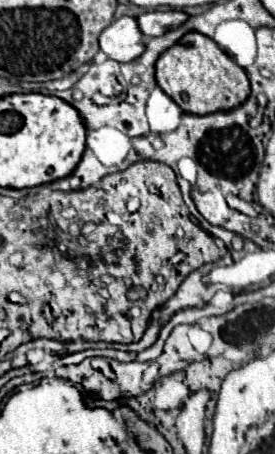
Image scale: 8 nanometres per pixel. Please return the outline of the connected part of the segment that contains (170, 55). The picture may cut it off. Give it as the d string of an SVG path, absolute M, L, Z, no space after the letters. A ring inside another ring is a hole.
M189 31L187 35L179 39L179 43L175 43L167 51L163 51L163 55L159 55L155 63L155 79L157 79L157 85L171 99L175 99L175 103L179 103L183 111L193 113L193 115L209 115L221 109L233 109L241 101L245 101L249 95L249 79L247 79L245 69L241 69L211 37L201 35L197 31Z

